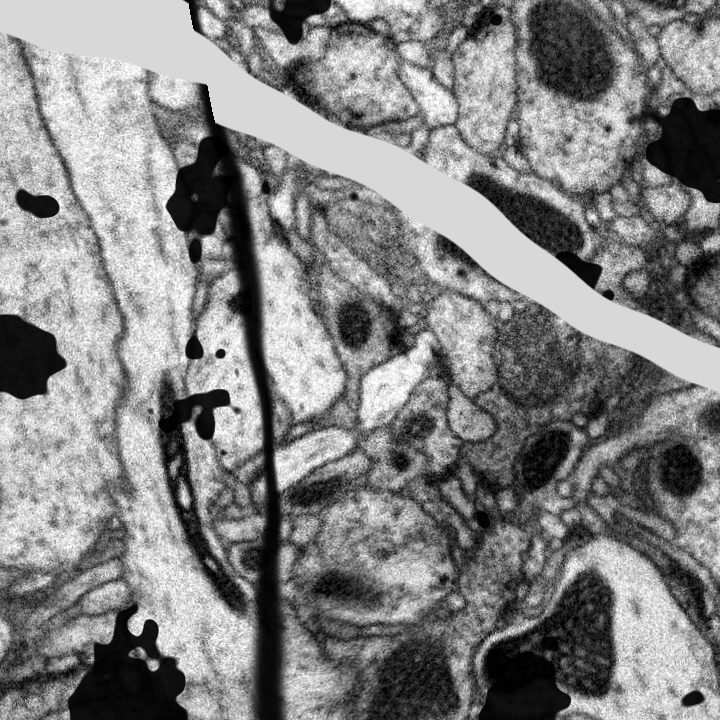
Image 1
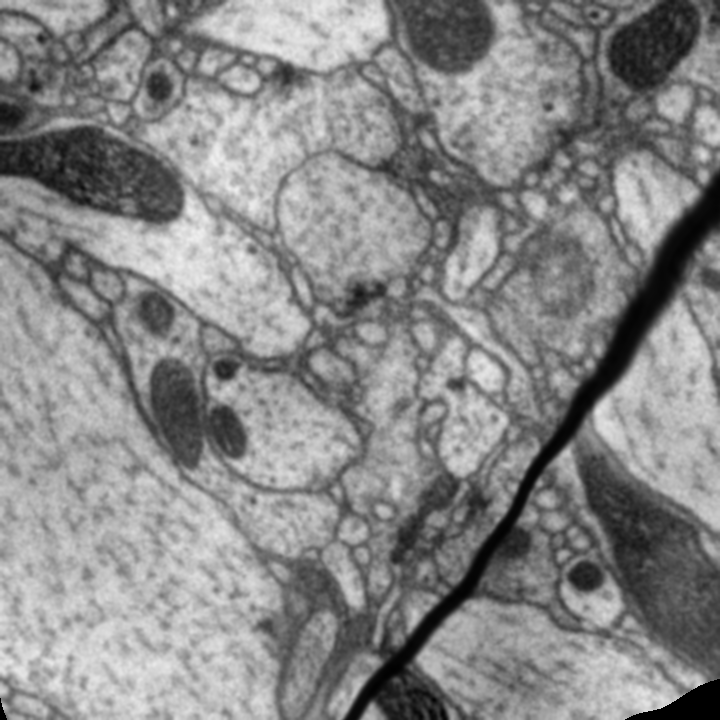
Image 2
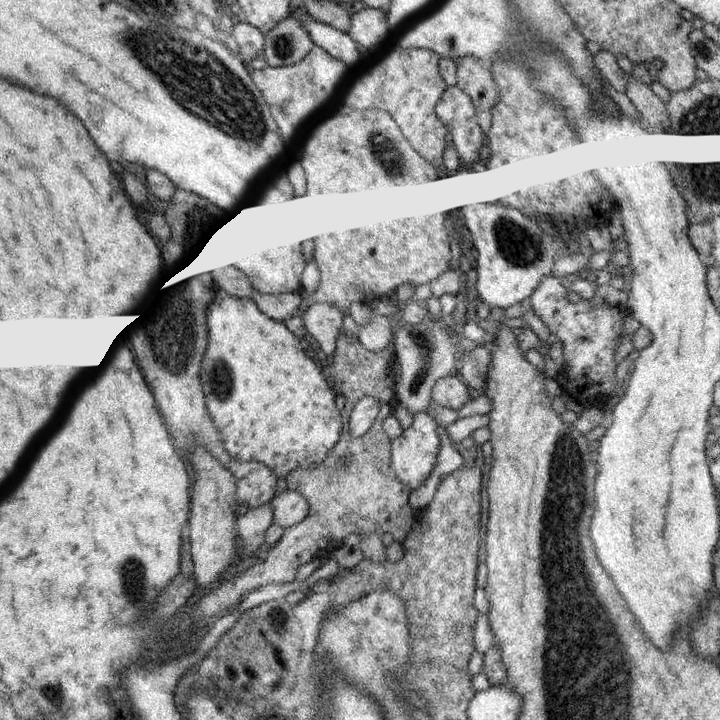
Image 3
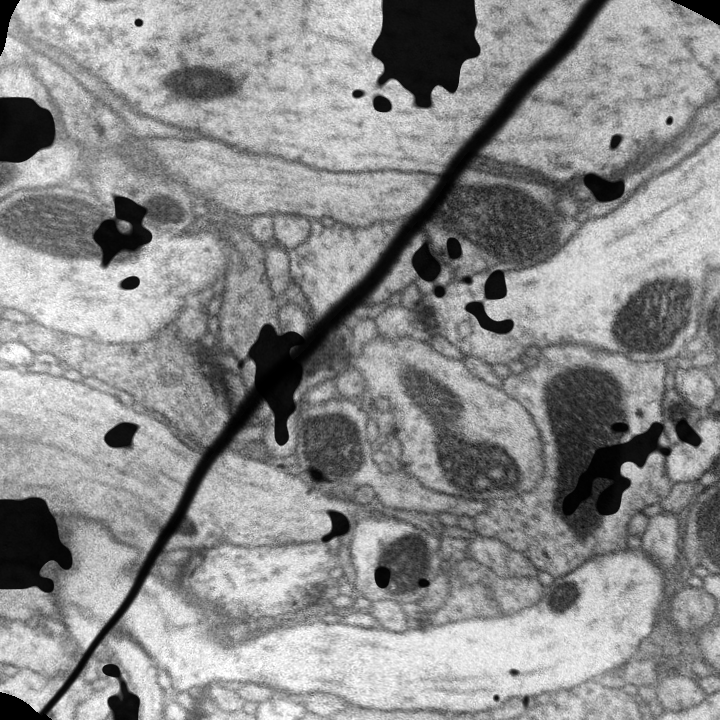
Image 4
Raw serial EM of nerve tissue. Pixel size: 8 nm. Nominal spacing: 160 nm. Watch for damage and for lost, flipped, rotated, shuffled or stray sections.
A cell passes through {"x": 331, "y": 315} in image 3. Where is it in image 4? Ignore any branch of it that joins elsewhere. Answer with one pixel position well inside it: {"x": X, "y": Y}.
{"x": 398, "y": 321}

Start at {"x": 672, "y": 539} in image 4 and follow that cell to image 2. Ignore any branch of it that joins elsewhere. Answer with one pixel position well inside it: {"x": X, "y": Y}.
{"x": 213, "y": 59}

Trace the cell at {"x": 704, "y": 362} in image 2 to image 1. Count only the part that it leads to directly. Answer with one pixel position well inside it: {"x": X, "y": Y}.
{"x": 614, "y": 647}

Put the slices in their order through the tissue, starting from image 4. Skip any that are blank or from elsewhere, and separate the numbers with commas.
4, 3, 2, 1

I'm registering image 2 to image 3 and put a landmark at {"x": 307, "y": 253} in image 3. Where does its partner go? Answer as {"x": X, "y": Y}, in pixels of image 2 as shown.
{"x": 294, "y": 295}

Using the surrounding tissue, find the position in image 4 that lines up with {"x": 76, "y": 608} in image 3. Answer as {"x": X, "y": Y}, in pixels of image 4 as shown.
{"x": 225, "y": 24}

